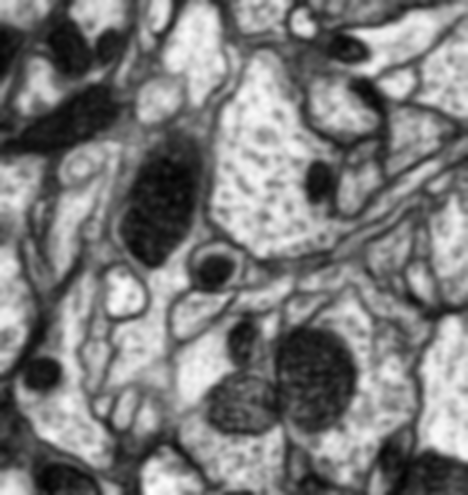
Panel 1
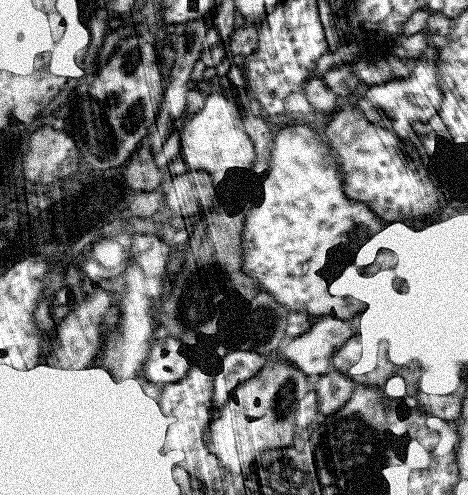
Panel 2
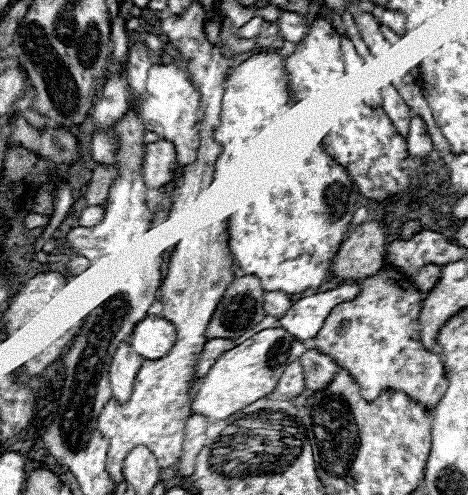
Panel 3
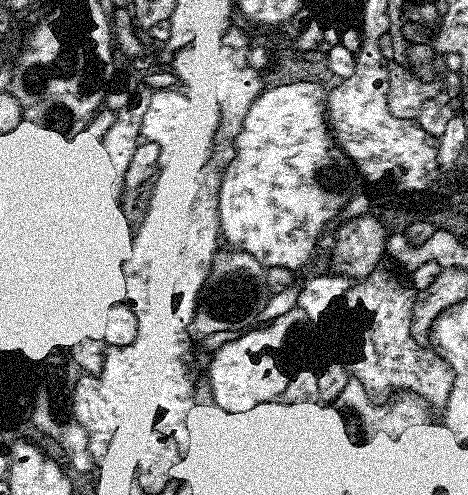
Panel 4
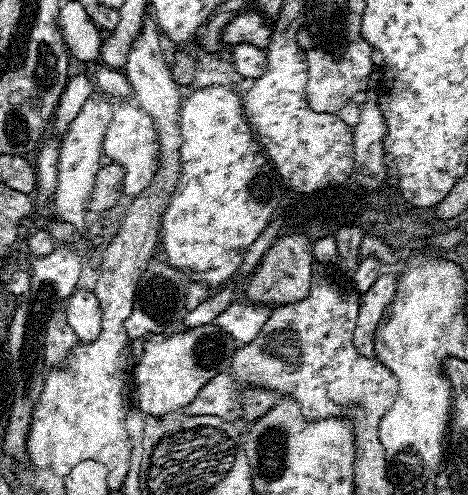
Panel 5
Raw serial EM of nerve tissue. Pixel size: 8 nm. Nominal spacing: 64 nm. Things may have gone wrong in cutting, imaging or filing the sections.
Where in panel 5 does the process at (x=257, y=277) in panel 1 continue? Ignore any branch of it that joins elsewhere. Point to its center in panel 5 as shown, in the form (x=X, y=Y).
(x=197, y=294)

